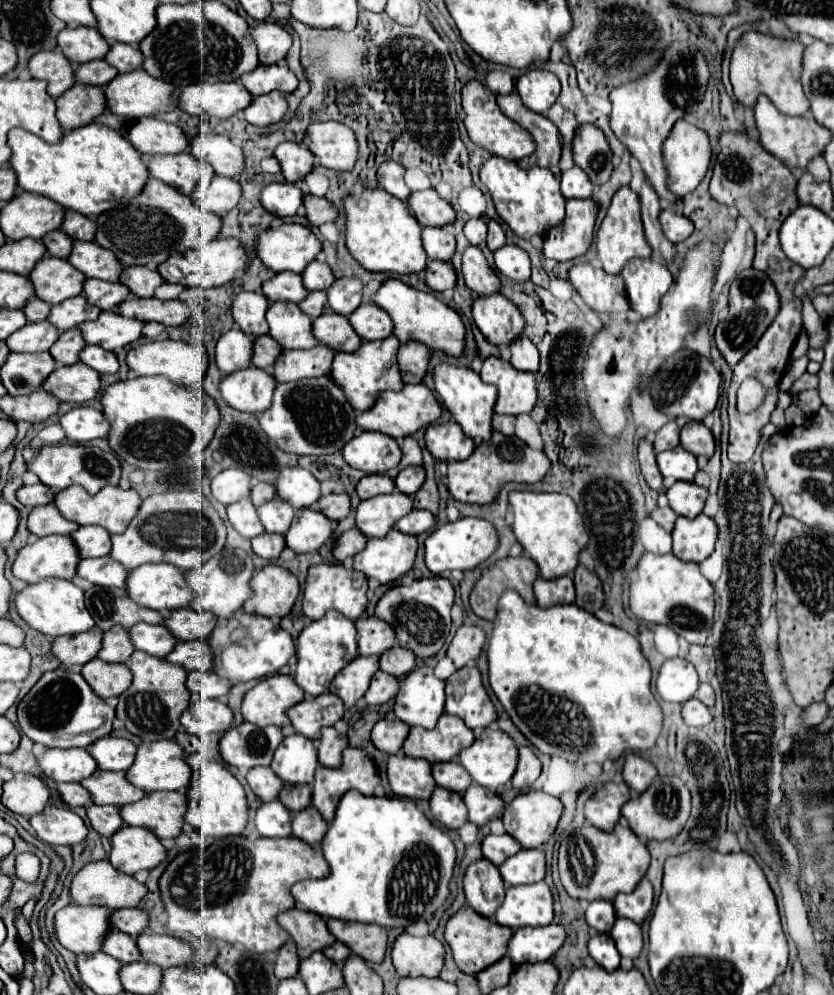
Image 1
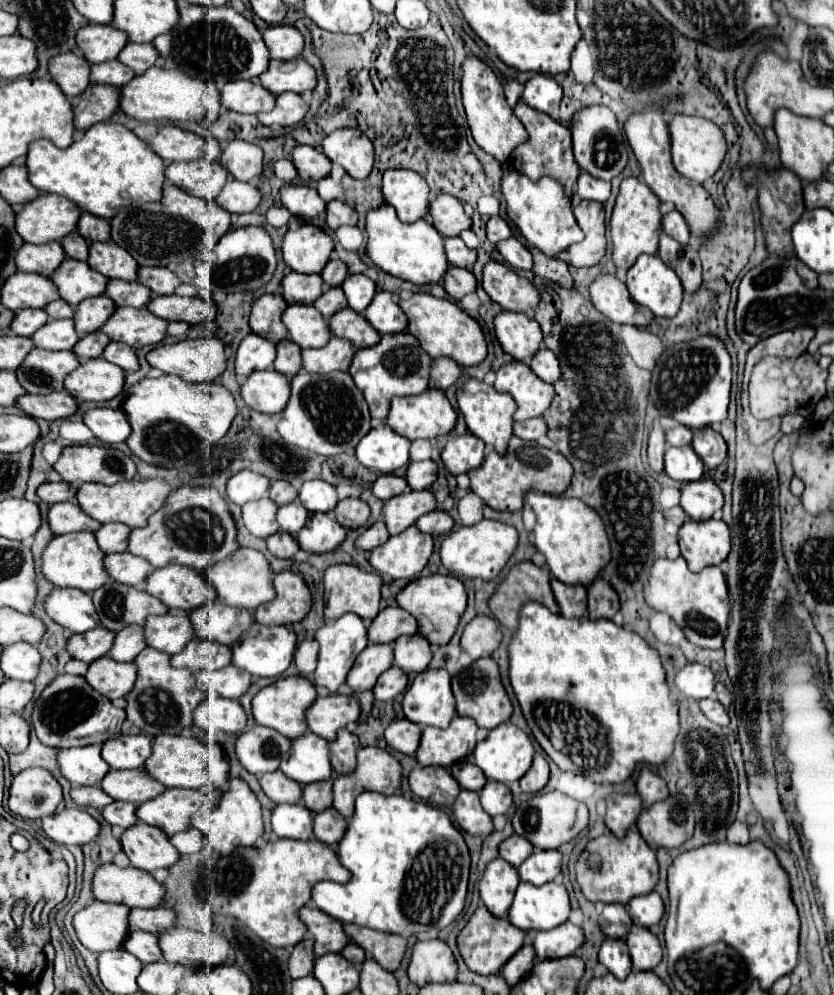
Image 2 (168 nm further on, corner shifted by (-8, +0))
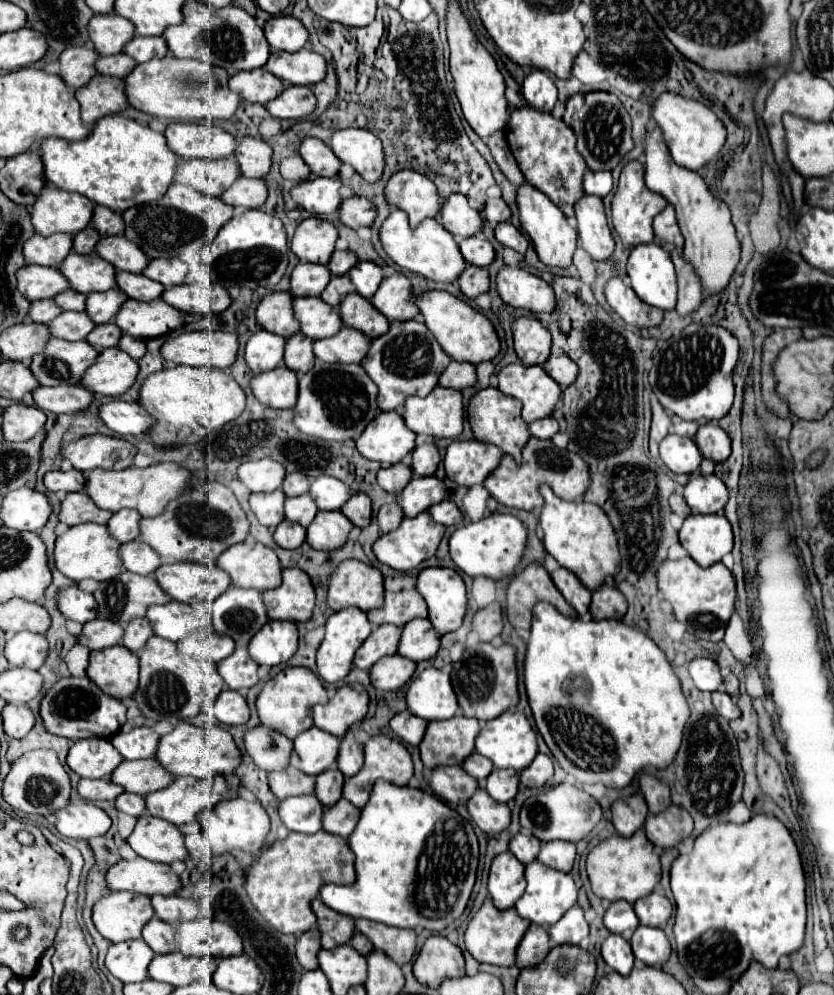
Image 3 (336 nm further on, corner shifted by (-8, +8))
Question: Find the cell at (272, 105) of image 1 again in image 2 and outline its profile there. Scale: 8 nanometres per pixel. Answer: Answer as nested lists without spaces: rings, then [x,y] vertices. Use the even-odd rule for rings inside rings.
[[[282,93],[276,99],[276,107],[268,113],[258,113],[258,119],[266,127],[288,127],[304,119],[308,103],[296,93]]]

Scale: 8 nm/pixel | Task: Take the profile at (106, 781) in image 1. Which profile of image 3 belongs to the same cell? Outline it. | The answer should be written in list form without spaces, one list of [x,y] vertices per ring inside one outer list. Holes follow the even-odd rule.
[[[140,759],[140,761],[122,761],[110,779],[124,787],[128,793],[146,795],[158,789],[168,787],[174,781],[174,775],[168,773],[158,761],[154,759]]]

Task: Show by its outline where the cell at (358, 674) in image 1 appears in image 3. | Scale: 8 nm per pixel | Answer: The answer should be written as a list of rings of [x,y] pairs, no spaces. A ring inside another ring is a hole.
[[[380,625],[372,631],[372,635],[368,637],[368,641],[364,641],[364,645],[356,651],[354,657],[354,667],[368,671],[378,659],[394,655],[396,653],[396,645],[400,641],[400,633],[402,629],[396,625]]]

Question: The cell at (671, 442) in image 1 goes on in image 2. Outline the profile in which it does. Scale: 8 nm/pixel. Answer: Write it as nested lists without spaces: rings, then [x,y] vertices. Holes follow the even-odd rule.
[[[678,425],[678,427],[670,429],[670,431],[666,431],[666,441],[668,441],[668,445],[672,445],[672,447],[690,445],[690,441],[692,441],[692,431],[690,431],[688,427],[684,427],[684,425]]]

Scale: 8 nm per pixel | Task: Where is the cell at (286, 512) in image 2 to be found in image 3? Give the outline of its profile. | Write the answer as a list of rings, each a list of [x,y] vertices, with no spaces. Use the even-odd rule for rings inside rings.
[[[298,495],[298,497],[288,497],[284,505],[284,515],[288,521],[300,523],[302,527],[308,527],[310,521],[316,517],[318,509],[312,497],[308,495]]]

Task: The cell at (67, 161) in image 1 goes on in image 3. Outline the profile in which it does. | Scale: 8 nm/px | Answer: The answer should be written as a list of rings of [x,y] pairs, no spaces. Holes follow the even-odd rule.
[[[106,115],[96,121],[86,139],[66,141],[48,137],[40,145],[44,177],[48,183],[76,191],[96,205],[104,205],[116,213],[132,205],[162,199],[176,171],[176,155],[166,149],[166,137],[122,115]]]

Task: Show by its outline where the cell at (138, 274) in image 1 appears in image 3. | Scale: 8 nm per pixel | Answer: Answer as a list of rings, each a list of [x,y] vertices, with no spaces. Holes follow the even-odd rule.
[[[176,257],[174,259],[160,259],[160,261],[150,261],[142,273],[152,281],[162,283],[164,287],[172,287],[172,285],[184,283],[184,277],[188,273],[188,265]]]

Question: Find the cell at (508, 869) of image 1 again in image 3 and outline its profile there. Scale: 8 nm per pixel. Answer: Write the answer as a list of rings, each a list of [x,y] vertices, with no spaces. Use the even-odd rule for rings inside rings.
[[[548,841],[548,843],[542,843],[540,847],[540,853],[538,853],[538,861],[542,865],[548,865],[556,871],[564,871],[568,873],[574,865],[574,857],[576,857],[576,847],[574,843],[568,843],[568,841]]]

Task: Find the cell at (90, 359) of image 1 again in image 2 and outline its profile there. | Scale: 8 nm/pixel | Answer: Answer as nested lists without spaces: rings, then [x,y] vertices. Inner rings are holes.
[[[110,343],[104,349],[104,355],[102,357],[106,361],[110,361],[110,363],[120,365],[124,371],[138,371],[140,369],[136,349],[132,349],[130,345],[124,345],[124,343]]]

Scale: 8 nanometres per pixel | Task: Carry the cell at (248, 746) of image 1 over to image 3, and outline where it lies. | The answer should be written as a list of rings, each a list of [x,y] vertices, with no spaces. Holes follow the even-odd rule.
[[[266,725],[248,729],[244,733],[244,745],[254,765],[264,771],[284,769],[288,765],[288,757],[292,751],[292,741]]]

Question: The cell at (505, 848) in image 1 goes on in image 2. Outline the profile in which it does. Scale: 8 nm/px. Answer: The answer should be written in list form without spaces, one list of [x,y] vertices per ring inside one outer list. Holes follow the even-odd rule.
[[[512,835],[500,843],[500,857],[506,859],[510,865],[520,867],[532,855],[532,843],[520,835]]]

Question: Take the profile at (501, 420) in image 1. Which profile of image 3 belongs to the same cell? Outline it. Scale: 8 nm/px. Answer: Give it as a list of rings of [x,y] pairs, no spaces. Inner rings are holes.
[[[544,417],[544,419],[538,419],[538,421],[528,423],[528,429],[530,429],[530,433],[534,437],[552,439],[552,435],[558,431],[558,421],[554,417]]]

